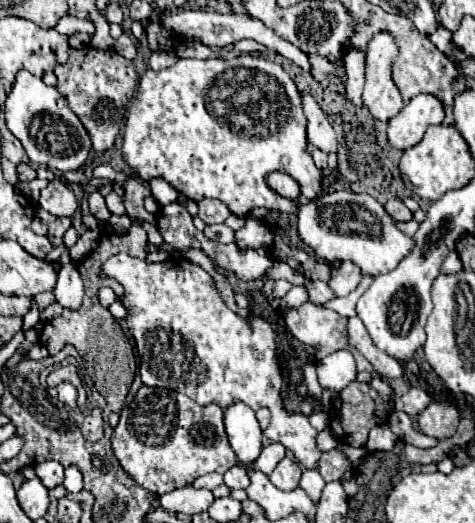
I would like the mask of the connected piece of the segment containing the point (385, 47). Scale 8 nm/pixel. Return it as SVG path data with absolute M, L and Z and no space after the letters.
M377 32L367 44L367 84L363 102L367 110L381 122L391 120L403 108L401 94L391 80L393 60L397 58L397 42L389 32Z

